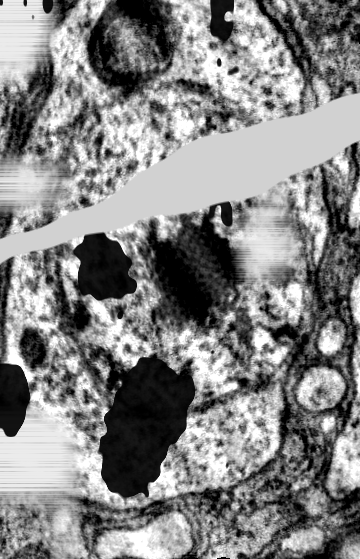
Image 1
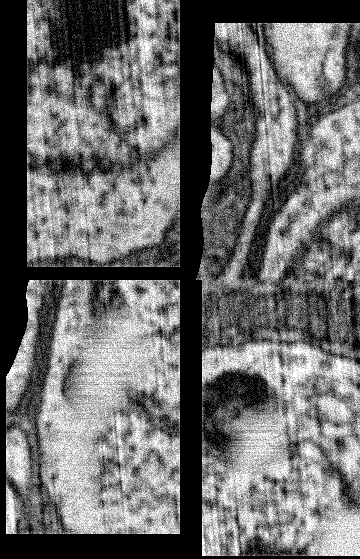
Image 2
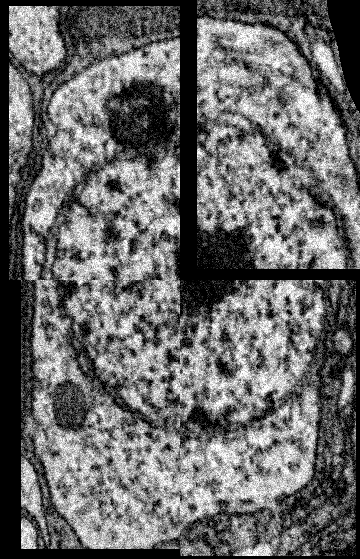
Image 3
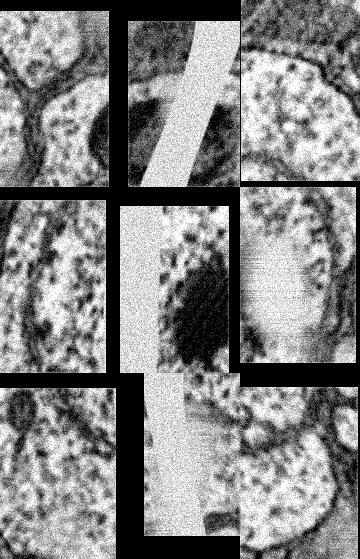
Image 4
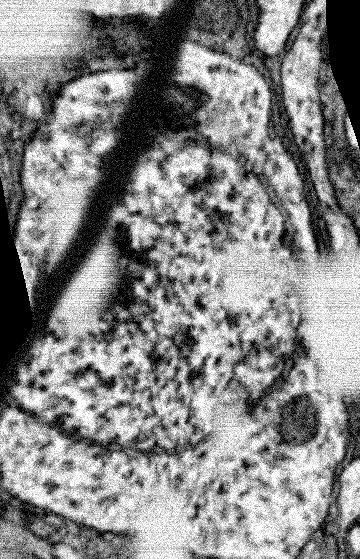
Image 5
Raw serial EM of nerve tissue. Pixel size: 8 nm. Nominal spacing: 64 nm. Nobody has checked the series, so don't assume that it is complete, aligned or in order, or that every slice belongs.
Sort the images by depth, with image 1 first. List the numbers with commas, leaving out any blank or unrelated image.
1, 4, 2, 3, 5

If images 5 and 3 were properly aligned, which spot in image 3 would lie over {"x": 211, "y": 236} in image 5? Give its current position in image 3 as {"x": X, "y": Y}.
{"x": 124, "y": 242}

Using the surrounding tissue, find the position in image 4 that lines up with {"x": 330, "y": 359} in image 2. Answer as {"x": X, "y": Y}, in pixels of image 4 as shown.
{"x": 286, "y": 58}

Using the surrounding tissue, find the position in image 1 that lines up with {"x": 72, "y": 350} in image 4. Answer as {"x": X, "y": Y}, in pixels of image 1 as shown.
{"x": 97, "y": 306}

